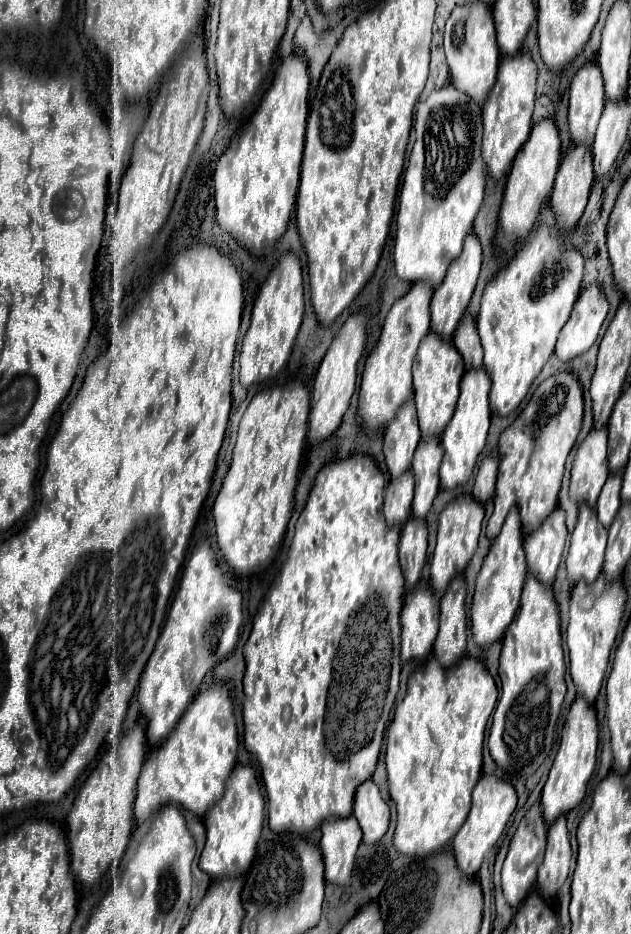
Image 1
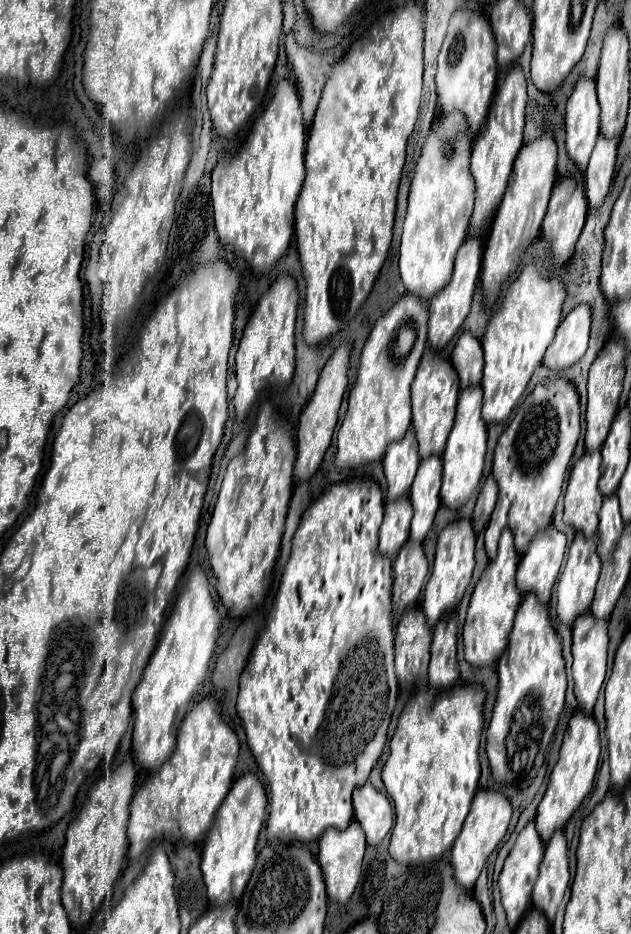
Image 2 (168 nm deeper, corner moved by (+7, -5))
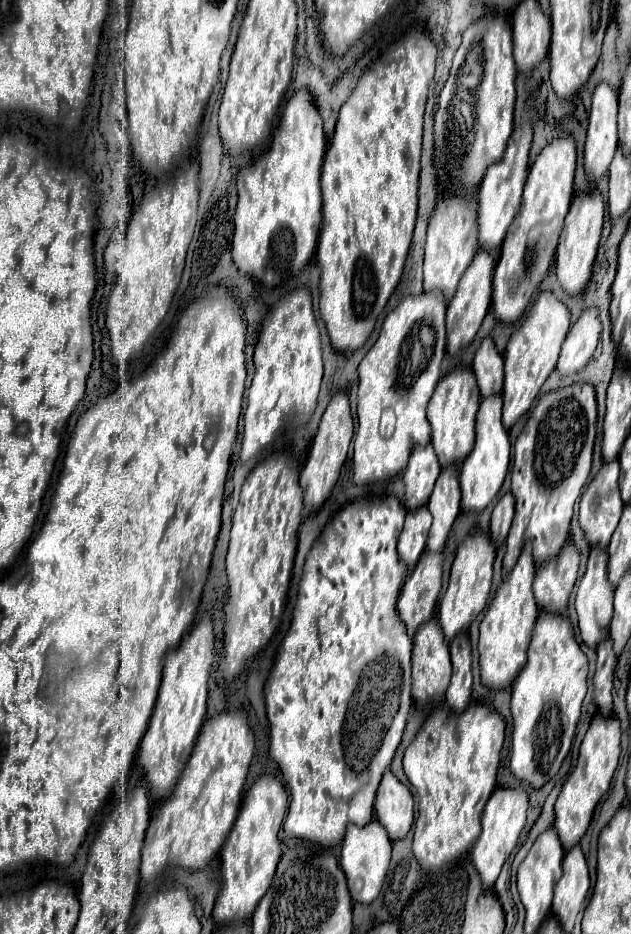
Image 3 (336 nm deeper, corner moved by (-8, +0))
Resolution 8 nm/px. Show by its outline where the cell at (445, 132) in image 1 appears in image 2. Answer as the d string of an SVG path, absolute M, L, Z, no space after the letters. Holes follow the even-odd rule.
M438 115L434 131L426 137L408 195L408 211L400 245L400 275L408 293L432 299L448 285L454 269L454 257L468 235L468 217L472 215L472 175L468 173L472 141L462 115Z

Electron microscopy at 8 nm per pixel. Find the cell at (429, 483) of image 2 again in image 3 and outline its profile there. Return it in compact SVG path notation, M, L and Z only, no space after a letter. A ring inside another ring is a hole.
M451 464L443 468L439 474L439 480L435 482L435 488L431 492L431 500L427 504L429 512L433 514L433 524L427 540L427 550L429 552L441 552L447 540L447 534L459 514L459 500L461 500L461 490L459 490L459 472L457 466Z

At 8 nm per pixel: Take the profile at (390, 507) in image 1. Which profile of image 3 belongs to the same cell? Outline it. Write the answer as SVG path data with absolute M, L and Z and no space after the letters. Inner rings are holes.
M427 506L417 508L415 512L407 512L405 526L397 542L397 552L399 552L399 558L407 564L409 572L411 568L415 568L421 552L425 550L429 526L431 526L431 514Z

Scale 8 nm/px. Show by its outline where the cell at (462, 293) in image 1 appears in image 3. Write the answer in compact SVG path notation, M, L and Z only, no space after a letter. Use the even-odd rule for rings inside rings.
M479 250L475 254L475 260L471 262L471 266L467 268L467 272L463 274L463 280L459 282L459 288L453 296L453 300L447 306L447 352L455 354L457 350L465 348L477 334L487 308L491 304L491 278L493 278L493 270L495 270L495 256L487 254L483 250Z

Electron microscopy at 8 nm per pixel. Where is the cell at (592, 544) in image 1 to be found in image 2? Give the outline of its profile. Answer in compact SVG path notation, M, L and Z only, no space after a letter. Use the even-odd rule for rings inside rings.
M576 533L576 539L568 551L566 567L558 579L558 619L570 627L574 625L574 621L580 615L590 611L590 605L594 599L594 589L596 589L596 581L598 581L600 565L602 565L598 551L596 551L596 545L598 545L598 535L586 539L582 533Z

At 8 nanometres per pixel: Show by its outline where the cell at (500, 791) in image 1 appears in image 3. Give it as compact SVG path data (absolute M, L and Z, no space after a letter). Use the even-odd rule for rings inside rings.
M497 788L491 794L491 798L483 810L483 816L481 816L481 834L471 850L473 866L477 868L485 890L493 888L493 884L501 872L501 866L505 864L505 860L509 858L509 854L517 846L519 834L525 826L527 808L529 808L529 798L523 788Z

